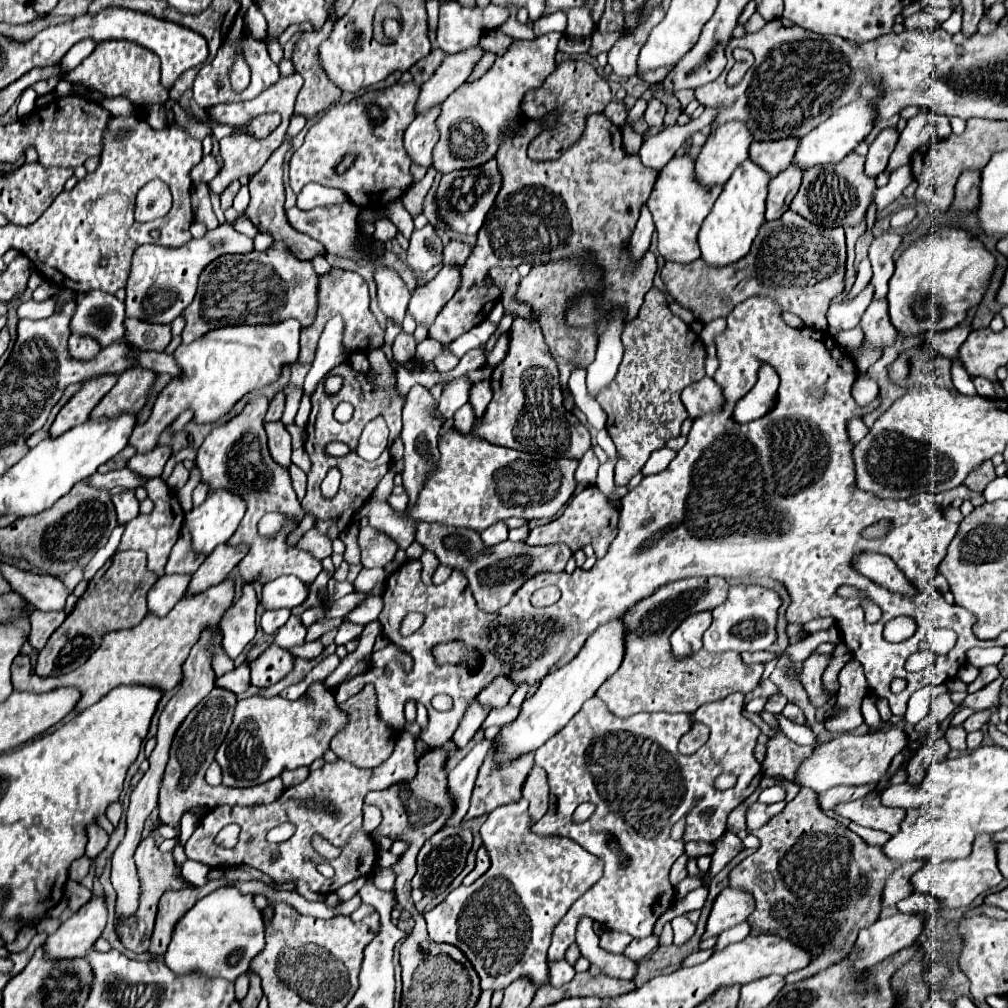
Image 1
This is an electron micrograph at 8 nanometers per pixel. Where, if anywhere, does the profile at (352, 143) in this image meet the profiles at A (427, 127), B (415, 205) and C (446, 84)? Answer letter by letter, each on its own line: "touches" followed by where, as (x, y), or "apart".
A: touches (403, 137)
B: touches (407, 189)
C: touches (417, 100)

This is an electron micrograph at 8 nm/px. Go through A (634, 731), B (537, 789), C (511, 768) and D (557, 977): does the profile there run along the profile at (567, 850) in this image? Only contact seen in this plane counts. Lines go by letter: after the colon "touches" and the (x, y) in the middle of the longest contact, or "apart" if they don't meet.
A: touches (585, 891)
B: touches (528, 808)
C: touches (505, 804)
D: touches (548, 971)

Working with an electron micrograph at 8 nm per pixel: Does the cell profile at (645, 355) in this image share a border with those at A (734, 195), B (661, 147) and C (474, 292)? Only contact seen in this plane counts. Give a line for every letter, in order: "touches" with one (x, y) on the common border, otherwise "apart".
A: apart
B: apart
C: touches (641, 304)

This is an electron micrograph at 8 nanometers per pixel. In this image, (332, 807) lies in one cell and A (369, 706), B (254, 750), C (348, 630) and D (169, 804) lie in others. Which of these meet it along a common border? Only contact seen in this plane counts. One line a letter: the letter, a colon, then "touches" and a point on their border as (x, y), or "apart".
A: touches (373, 764)
B: touches (317, 769)
C: apart
D: touches (247, 806)

